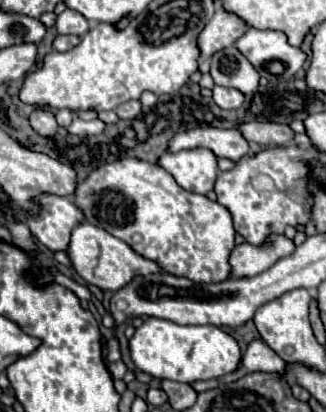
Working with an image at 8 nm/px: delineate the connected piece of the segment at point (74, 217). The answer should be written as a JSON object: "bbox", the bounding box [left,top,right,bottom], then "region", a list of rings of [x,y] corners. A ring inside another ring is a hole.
{"bbox":[28,194,84,252],"region":[[[42,194],[38,200],[42,204],[42,212],[28,220],[30,232],[50,252],[66,252],[72,238],[72,228],[84,222],[84,214],[76,208],[76,204],[72,204],[70,198]]]}

